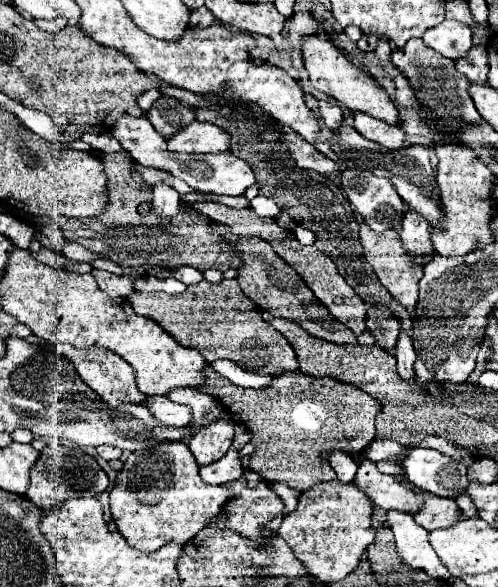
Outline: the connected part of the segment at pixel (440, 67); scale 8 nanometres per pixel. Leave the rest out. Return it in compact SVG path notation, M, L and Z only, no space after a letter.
M408 41L404 49L392 51L392 63L410 79L416 97L428 107L428 111L440 117L446 125L444 133L458 131L466 123L478 123L480 115L468 95L468 79L460 75L454 67L454 61L444 59L440 53L426 47L422 41Z

